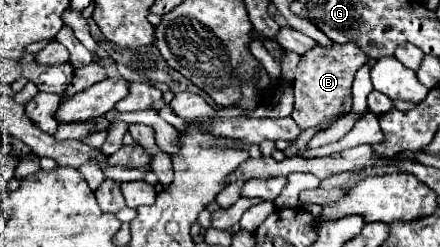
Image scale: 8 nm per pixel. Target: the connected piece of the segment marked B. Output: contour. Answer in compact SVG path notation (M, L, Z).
M344 43L344 45L332 45L330 49L324 47L314 47L306 55L302 55L298 67L296 67L296 79L294 79L294 111L292 119L298 123L298 127L308 129L314 125L324 125L332 115L338 113L348 113L350 111L350 87L354 81L354 75L360 65L368 61L366 53L354 45L354 43Z

